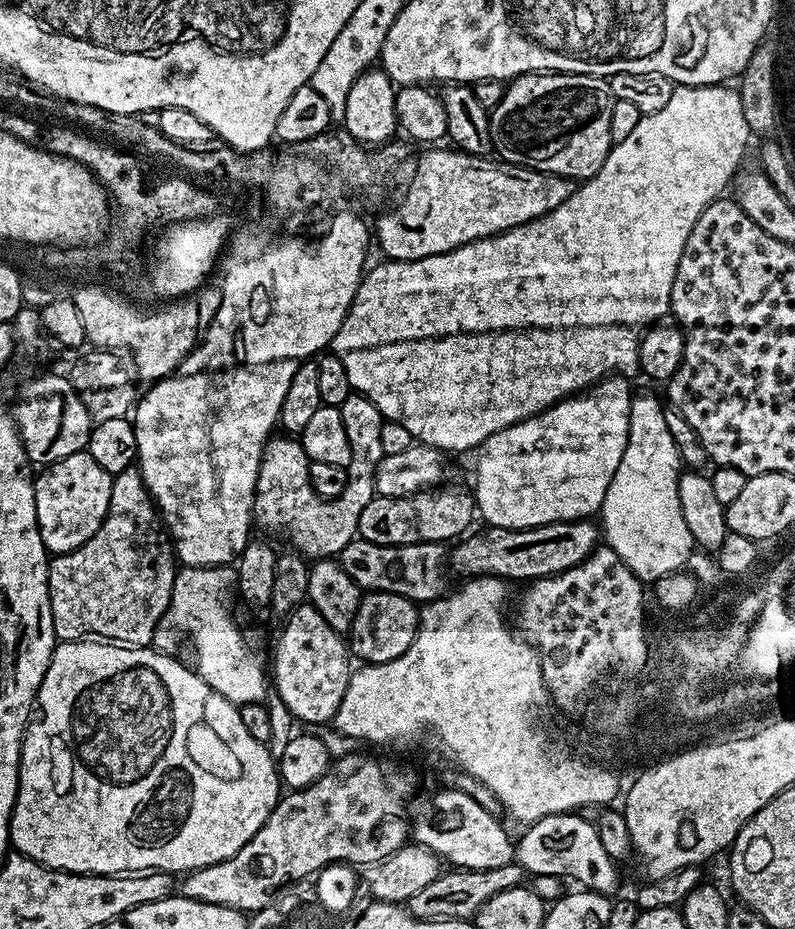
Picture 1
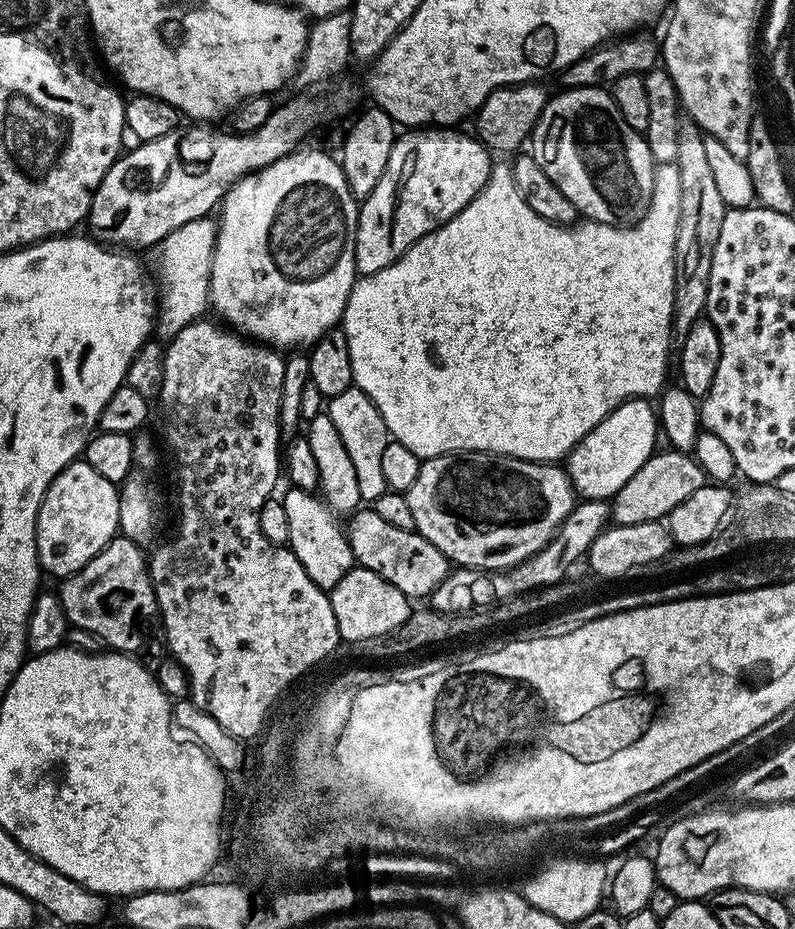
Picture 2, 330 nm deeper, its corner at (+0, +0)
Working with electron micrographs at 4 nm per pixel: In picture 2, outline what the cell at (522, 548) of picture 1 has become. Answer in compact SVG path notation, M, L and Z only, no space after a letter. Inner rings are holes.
M657 450L630 482L618 490L618 494L610 501L610 516L616 524L641 524L642 522L663 521L694 490L704 487L706 477L702 466L696 461L695 455L675 450Z

